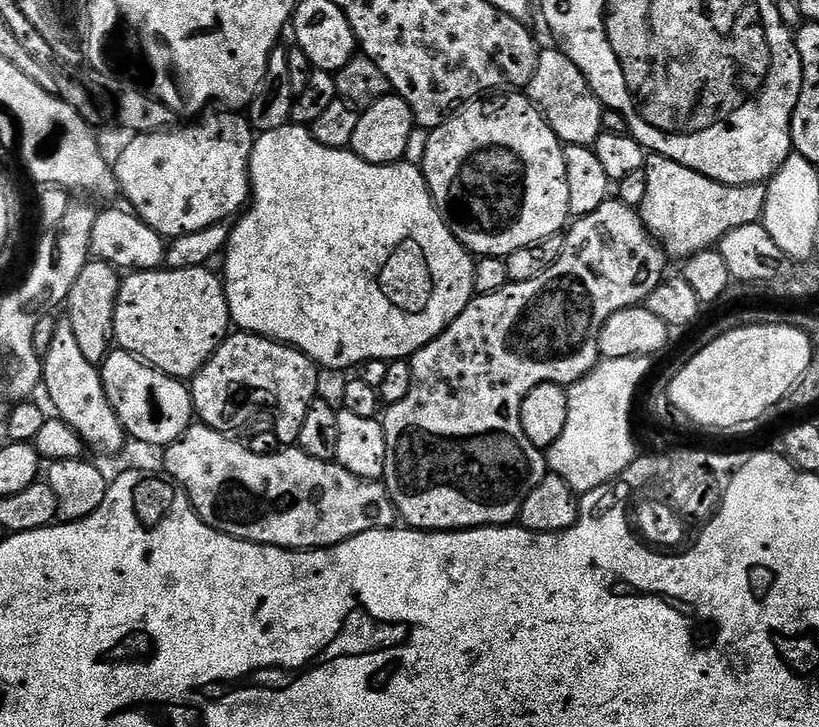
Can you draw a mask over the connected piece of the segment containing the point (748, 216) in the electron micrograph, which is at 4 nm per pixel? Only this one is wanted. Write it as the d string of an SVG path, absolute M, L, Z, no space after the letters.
M655 154L645 159L644 173L648 176L646 198L639 206L638 215L640 221L648 227L653 240L669 257L687 258L705 252L707 248L716 248L729 230L738 230L738 226L757 223L763 217L768 193L764 184L719 184L717 180L706 178L670 158Z

